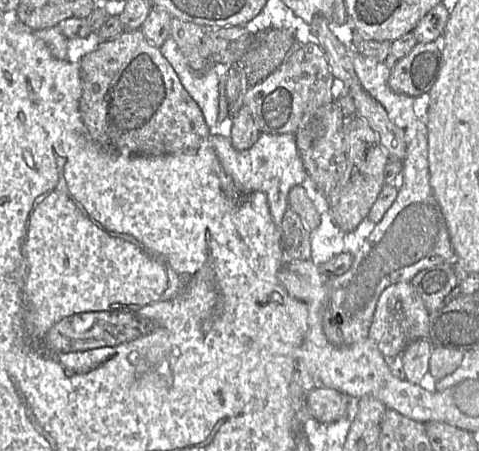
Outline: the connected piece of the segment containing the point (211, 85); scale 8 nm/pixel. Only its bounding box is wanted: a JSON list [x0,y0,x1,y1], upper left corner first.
[160,36,219,128]

